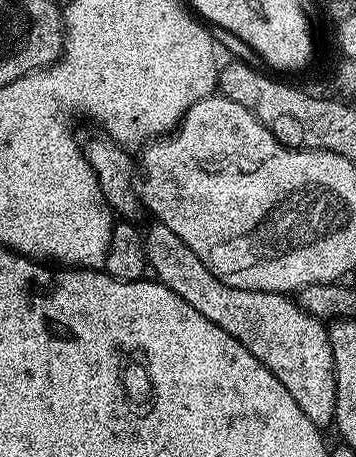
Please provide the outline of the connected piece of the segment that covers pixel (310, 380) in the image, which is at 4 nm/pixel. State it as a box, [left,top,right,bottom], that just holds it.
[143,222,335,430]

